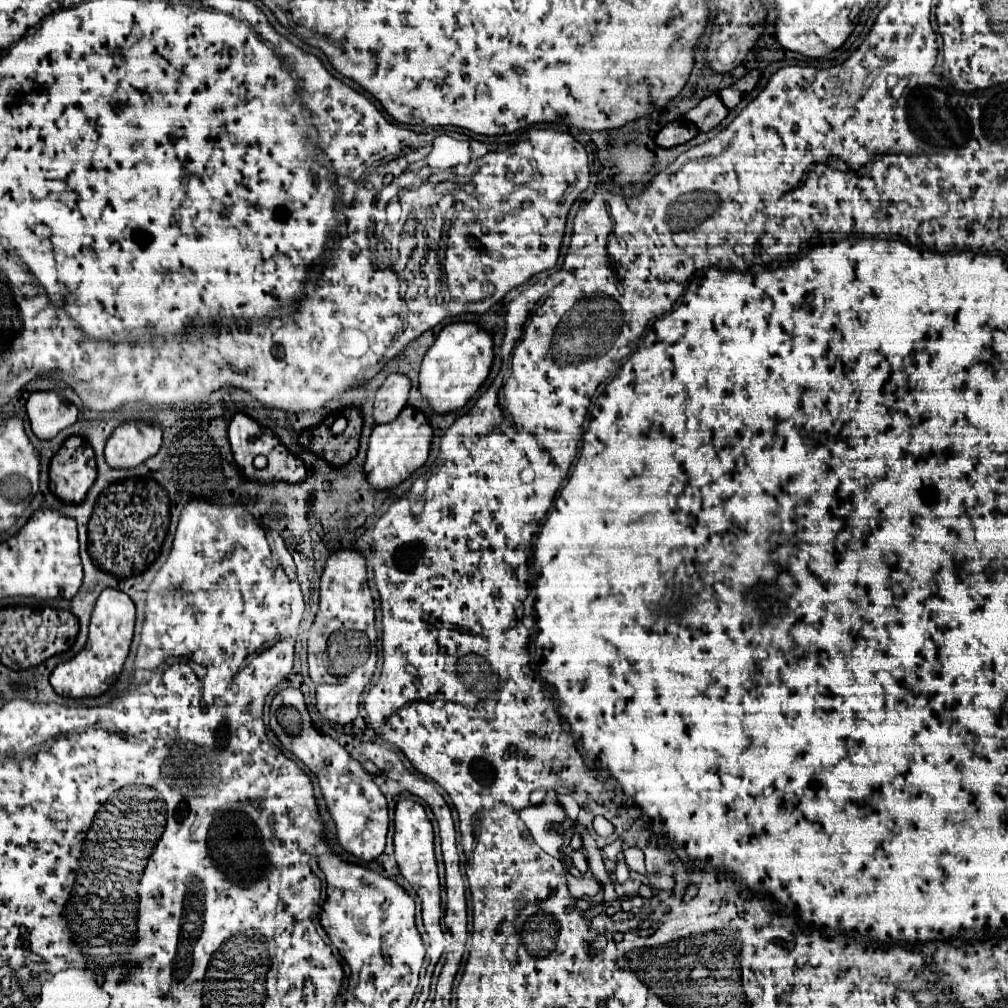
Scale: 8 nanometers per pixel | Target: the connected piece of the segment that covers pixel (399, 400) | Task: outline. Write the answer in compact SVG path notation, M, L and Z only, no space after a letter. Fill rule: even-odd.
M392 373L386 377L384 385L376 393L374 401L374 423L390 423L404 407L410 391L410 379L400 373Z

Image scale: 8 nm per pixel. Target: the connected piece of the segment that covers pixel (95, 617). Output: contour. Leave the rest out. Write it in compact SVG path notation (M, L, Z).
M104 589L100 593L92 611L90 635L88 635L86 647L74 659L60 663L50 675L50 685L54 687L54 691L58 691L58 695L74 697L74 699L98 697L116 683L130 651L134 621L136 621L134 613L136 613L134 603L126 593L116 589Z

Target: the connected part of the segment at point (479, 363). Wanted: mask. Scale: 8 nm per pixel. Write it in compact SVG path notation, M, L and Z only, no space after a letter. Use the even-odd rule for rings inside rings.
M450 323L440 331L434 345L424 355L418 377L420 395L428 401L434 413L444 415L450 411L458 411L486 381L492 359L492 337L484 329L474 323Z

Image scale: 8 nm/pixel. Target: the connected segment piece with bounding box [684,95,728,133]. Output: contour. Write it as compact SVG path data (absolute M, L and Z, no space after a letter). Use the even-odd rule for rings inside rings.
M710 95L710 97L704 97L694 109L690 109L684 117L688 121L692 121L700 131L710 131L714 129L724 117L728 115L728 109L726 105L720 101L718 95Z

